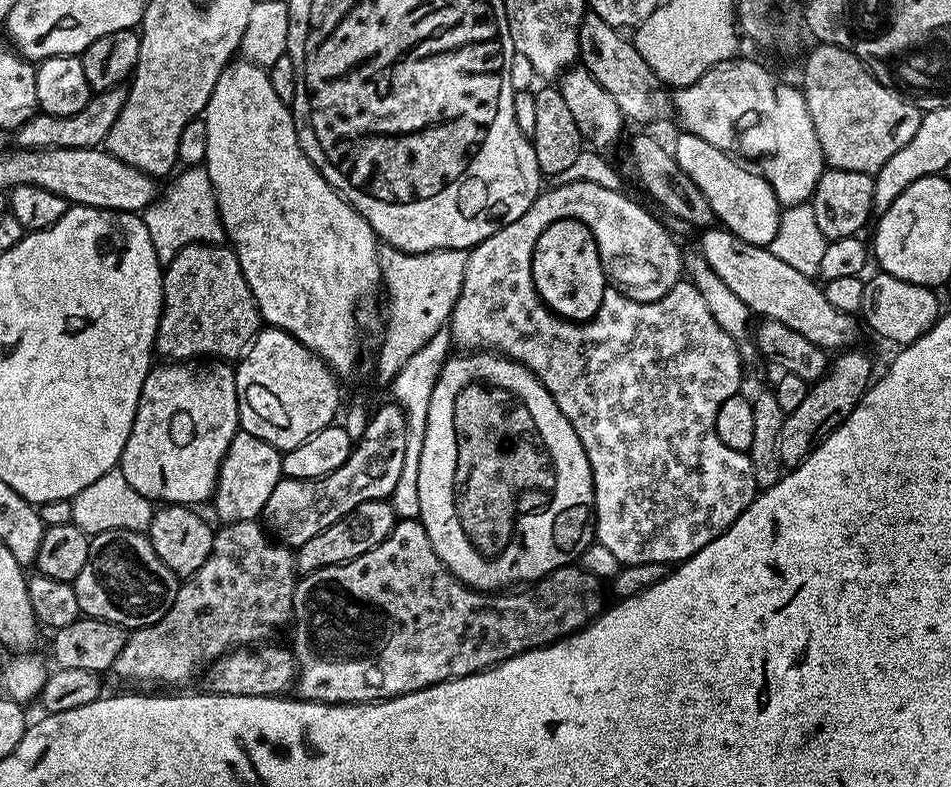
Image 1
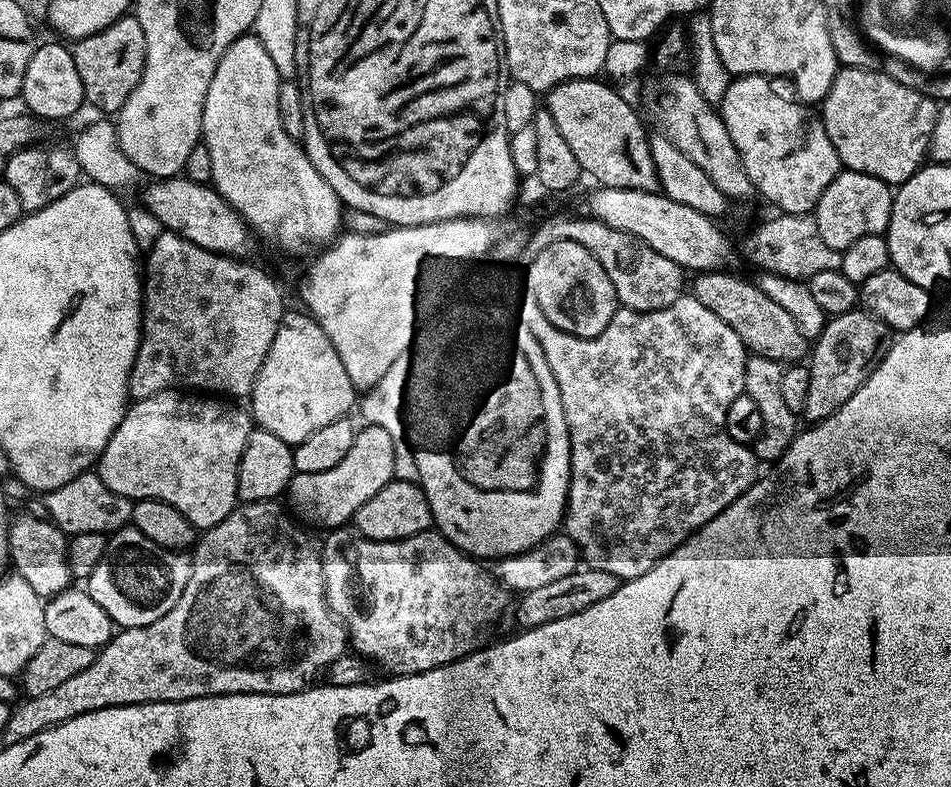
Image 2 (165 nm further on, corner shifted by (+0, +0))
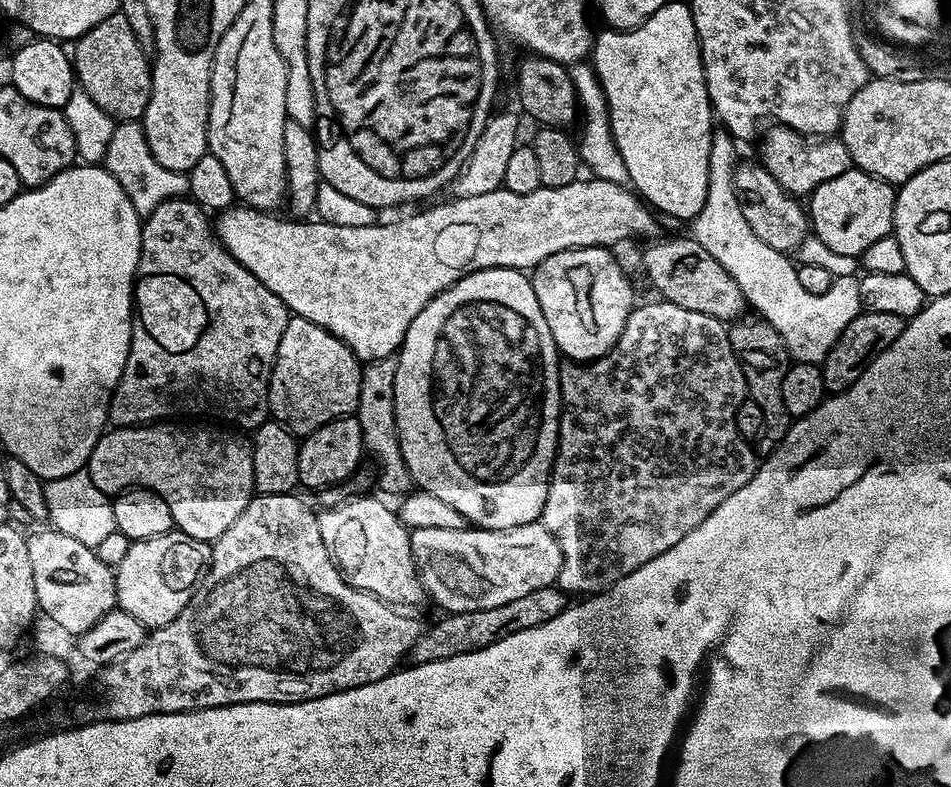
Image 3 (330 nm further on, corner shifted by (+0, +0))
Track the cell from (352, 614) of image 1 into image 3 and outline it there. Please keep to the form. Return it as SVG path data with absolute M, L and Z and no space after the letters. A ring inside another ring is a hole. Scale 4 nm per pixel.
M356 496L353 500L345 498L334 508L324 508L318 516L322 530L322 542L326 542L326 550L332 555L336 569L350 586L354 586L360 592L374 594L387 604L397 606L420 604L426 600L426 593L420 581L420 575L416 573L412 551L408 545L409 529L404 527L399 515L393 509L391 512L379 500L381 497L376 496Z

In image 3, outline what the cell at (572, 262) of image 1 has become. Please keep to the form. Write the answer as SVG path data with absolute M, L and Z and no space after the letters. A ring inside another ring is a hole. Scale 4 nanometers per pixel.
M607 247L598 248L567 248L558 254L550 254L550 258L546 258L541 264L531 269L530 279L534 286L534 294L538 294L538 306L542 306L542 314L546 318L546 326L550 326L550 334L554 338L559 355L567 358L572 362L587 362L596 360L599 356L604 356L616 344L616 339L622 334L623 327L626 325L627 316L632 312L634 301L632 301L632 284L628 281L626 273L620 269L620 264L611 256Z

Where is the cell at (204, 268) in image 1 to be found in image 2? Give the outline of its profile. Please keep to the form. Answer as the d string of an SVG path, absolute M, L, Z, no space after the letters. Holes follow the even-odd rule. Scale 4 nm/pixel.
M167 230L161 231L159 238L154 242L152 248L147 249L146 256L148 261L145 259L142 264L142 323L140 325L140 345L136 351L136 357L134 358L134 366L130 370L130 378L128 379L128 395L133 401L141 400L142 398L150 398L154 394L159 392L167 392L172 389L176 390L195 390L200 394L223 394L228 398L236 398L232 396L244 396L244 398L251 397L252 387L254 382L258 378L258 374L262 370L262 362L266 362L266 354L270 350L270 342L274 342L274 334L278 334L278 326L282 322L286 311L286 305L284 305L284 292L276 285L276 280L268 272L263 272L260 268L255 268L252 264L247 264L249 261L244 258L237 258L235 256L221 256L218 252L211 252L206 250L202 246L194 246L194 242L190 242L186 238L179 236L177 232L170 232Z

